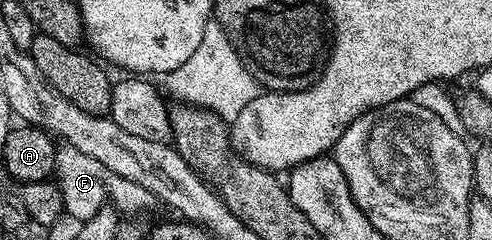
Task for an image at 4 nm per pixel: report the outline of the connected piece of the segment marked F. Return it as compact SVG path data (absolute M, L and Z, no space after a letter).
M65 143L56 150L54 181L60 187L60 194L64 200L64 213L81 223L98 215L98 211L112 201L116 201L112 203L121 214L140 213L147 207L148 201L150 202L149 193L141 185L114 175L102 163L98 163L98 159L92 159L90 155L84 155L82 151Z

